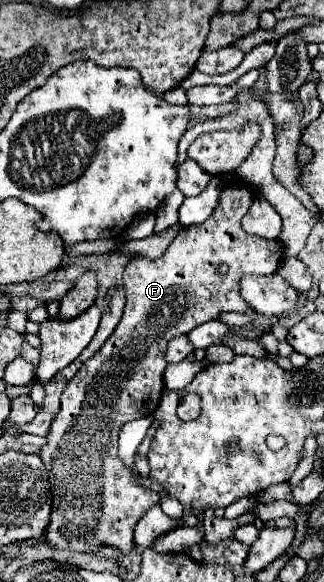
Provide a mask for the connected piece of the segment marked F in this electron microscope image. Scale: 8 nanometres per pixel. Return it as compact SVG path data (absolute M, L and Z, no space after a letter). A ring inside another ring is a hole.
M232 182L232 184L228 184L228 188L226 188L224 194L222 194L220 206L216 208L216 212L214 212L204 224L200 224L200 226L198 226L198 224L192 224L190 228L182 228L182 230L178 232L178 236L172 240L172 244L168 246L168 250L164 252L164 256L160 256L158 260L150 260L150 258L144 258L144 256L134 256L134 258L130 260L130 264L126 266L126 270L124 270L124 290L126 290L126 308L124 308L124 314L122 314L122 318L120 318L120 322L118 322L114 334L102 344L102 348L100 348L92 358L88 358L88 360L82 364L82 368L76 372L76 376L68 382L66 390L62 392L62 406L60 406L60 412L56 414L56 418L54 418L54 422L52 422L52 426L50 426L48 444L42 446L42 450L40 450L40 458L42 458L44 466L46 466L48 480L50 480L50 484L52 484L52 488L50 488L50 492L52 492L52 512L50 512L48 528L46 528L46 532L44 532L44 540L46 540L48 546L60 548L60 550L74 550L74 552L94 552L94 550L100 548L100 546L112 546L112 548L118 548L120 552L128 554L128 552L132 552L132 548L134 548L134 526L138 524L138 520L142 518L142 514L144 514L148 508L152 508L152 506L156 506L156 504L160 502L160 496L158 496L154 490L148 490L148 488L140 486L136 468L126 468L126 466L120 462L120 458L118 458L118 432L120 432L120 428L122 428L126 422L138 420L138 418L142 418L142 416L148 416L148 414L152 414L152 412L158 408L160 396L162 396L162 392L164 392L162 374L164 374L164 368L166 368L166 358L164 358L164 354L166 354L166 344L168 344L174 336L188 334L188 332L194 330L198 324L204 324L204 322L208 322L208 320L214 320L216 316L220 316L220 314L224 314L224 312L248 312L250 306L242 300L242 296L240 296L240 292L238 292L240 278L246 276L246 274L274 274L276 268L278 268L278 264L282 262L282 256L284 256L284 254L282 254L282 246L280 246L276 240L252 236L252 234L244 232L244 228L242 228L242 224L240 224L242 218L246 216L248 208L250 208L250 204L252 204L252 192L250 192L248 188L250 188L250 186L244 184L244 182ZM218 264L228 264L228 266L230 266L230 272L228 272L226 276L220 276L220 274L216 272Z

